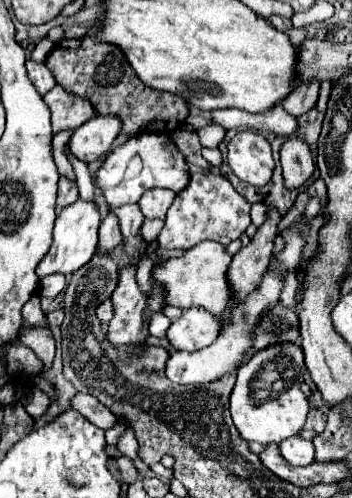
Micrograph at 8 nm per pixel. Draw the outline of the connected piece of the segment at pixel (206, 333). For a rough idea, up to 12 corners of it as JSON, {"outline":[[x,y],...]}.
{"outline":[[204,308],[184,310],[166,332],[174,350],[200,350],[218,338]]}

